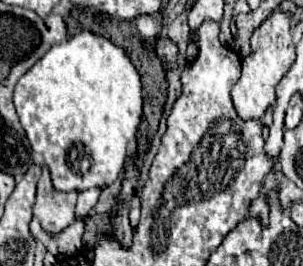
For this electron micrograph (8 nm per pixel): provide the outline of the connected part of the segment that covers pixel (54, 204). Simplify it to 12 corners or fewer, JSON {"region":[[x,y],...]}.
{"region":[[42,166],[34,216],[58,236],[74,222],[78,194],[58,192]]}

